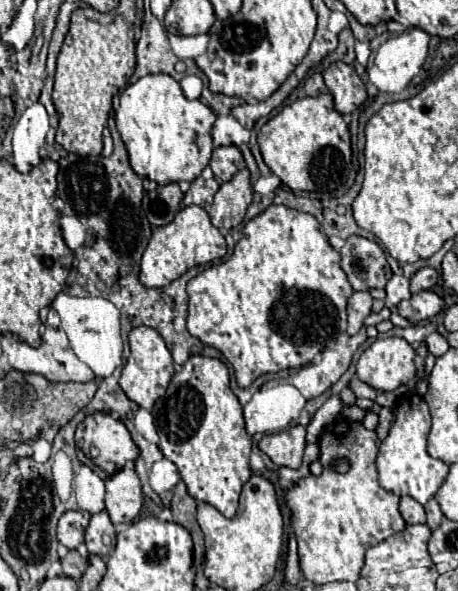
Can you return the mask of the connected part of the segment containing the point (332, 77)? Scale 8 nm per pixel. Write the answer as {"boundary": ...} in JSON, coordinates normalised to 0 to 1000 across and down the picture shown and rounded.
{"boundary":[[[727,105],[705,122],[705,132],[710,132],[710,146],[718,149],[731,169],[731,186],[740,193],[766,193],[797,176],[801,146],[771,112],[753,105]]]}

